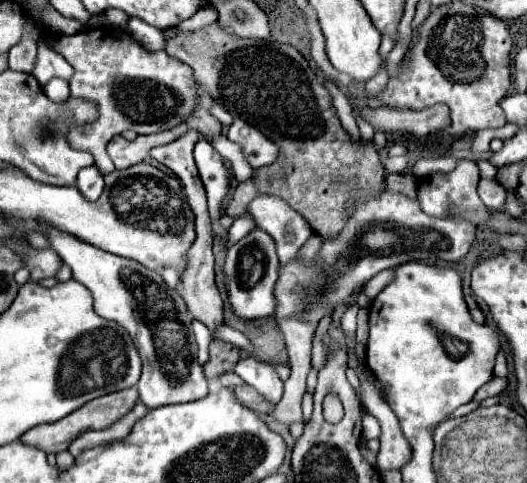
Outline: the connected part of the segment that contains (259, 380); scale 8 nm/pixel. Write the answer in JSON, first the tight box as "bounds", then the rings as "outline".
{"bounds":[234,358,282,402],"outline":[[[250,358],[248,362],[238,362],[234,366],[234,372],[250,386],[254,386],[266,400],[280,402],[282,398],[282,380],[276,374],[274,366],[256,358]]]}

